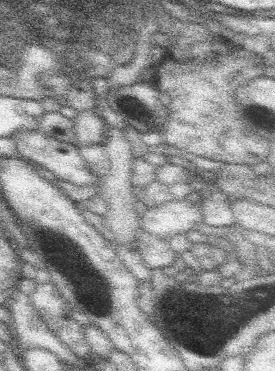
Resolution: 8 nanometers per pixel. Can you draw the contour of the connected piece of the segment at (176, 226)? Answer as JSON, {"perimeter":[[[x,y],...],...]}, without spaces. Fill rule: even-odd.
{"perimeter":[[[185,198],[183,202],[165,202],[159,208],[157,206],[155,208],[148,208],[143,215],[139,216],[140,226],[149,234],[154,234],[162,239],[175,233],[186,236],[188,231],[192,231],[196,224],[201,222],[201,207],[199,204],[201,202],[187,202]]]}

